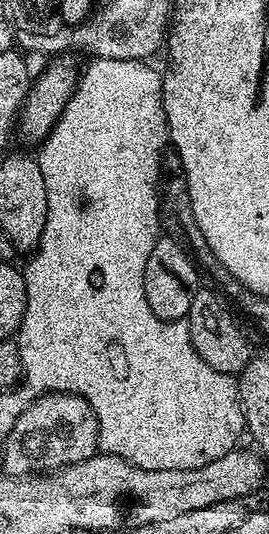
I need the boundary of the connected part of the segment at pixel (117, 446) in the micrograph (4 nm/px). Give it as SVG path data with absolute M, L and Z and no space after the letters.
M97 58L88 61L88 66L82 67L79 75L79 83L75 86L73 96L69 100L69 104L65 104L65 112L61 112L61 116L57 120L57 124L51 129L51 133L43 139L38 147L37 161L41 168L41 176L45 176L45 188L47 189L47 219L45 220L45 232L41 232L41 240L39 247L30 255L31 258L25 265L23 270L23 279L25 280L25 288L27 289L27 307L25 308L25 316L19 325L19 333L17 335L20 343L26 342L47 342L47 386L46 389L51 392L62 392L65 394L80 394L85 401L93 408L93 412L97 416L97 424L99 425L99 450L104 454L112 454L118 458L123 458L126 462L132 462L135 466L140 466L146 470L188 470L189 468L197 468L209 464L213 460L217 460L221 456L225 456L225 452L236 449L239 437L244 437L245 423L243 420L243 409L239 403L239 387L236 379L230 374L222 374L213 368L209 368L209 364L205 364L205 360L201 360L201 356L197 356L197 352L191 343L189 336L189 328L186 321L163 322L153 312L153 308L149 308L149 300L145 300L145 260L149 260L149 252L153 252L153 244L161 237L159 230L159 190L155 185L159 182L159 161L163 158L163 149L168 149L169 139L167 136L167 121L165 120L165 108L163 107L163 79L160 71L154 70L153 67L147 66L146 61L140 60L109 60L108 58Z

